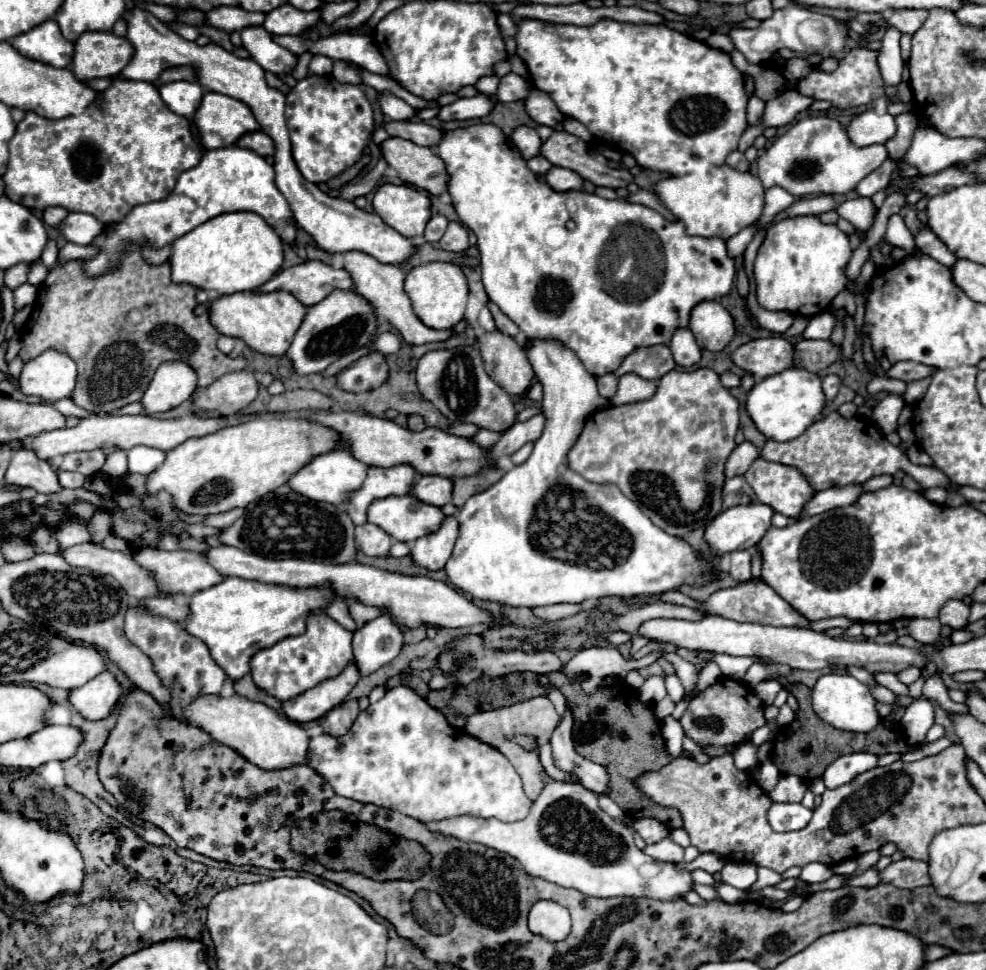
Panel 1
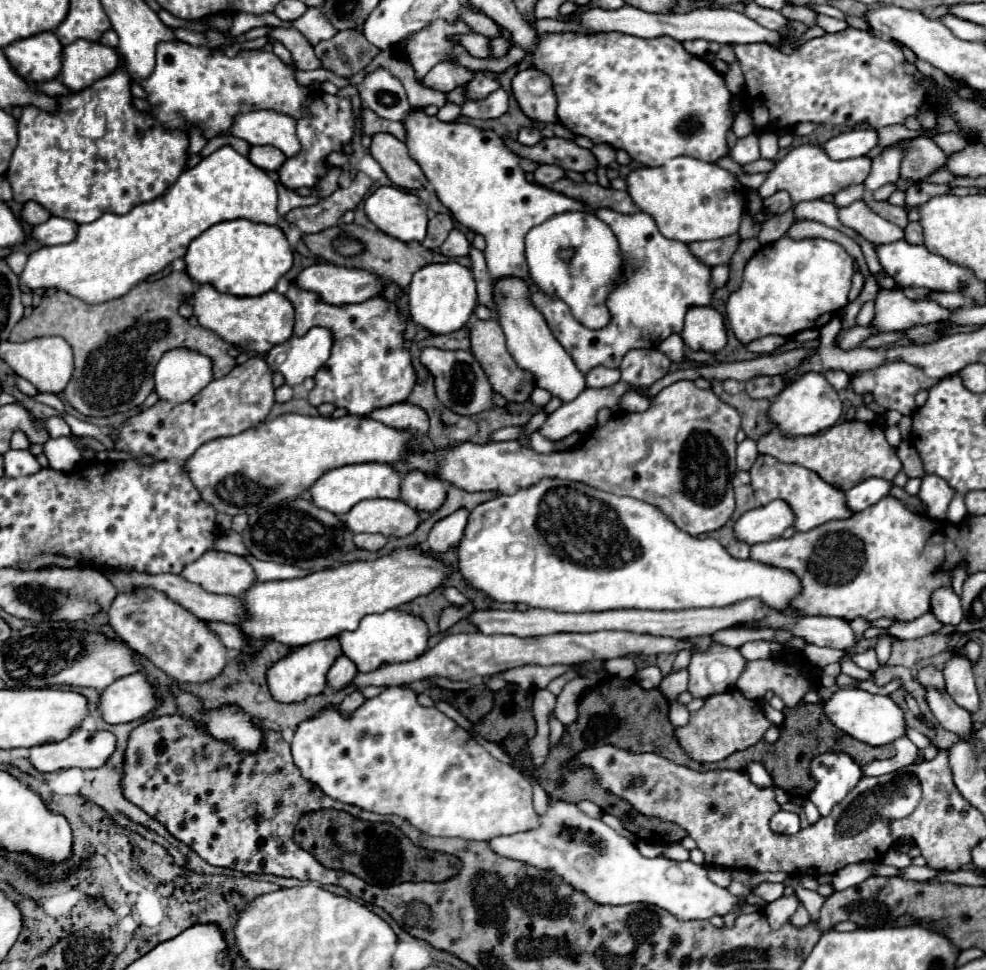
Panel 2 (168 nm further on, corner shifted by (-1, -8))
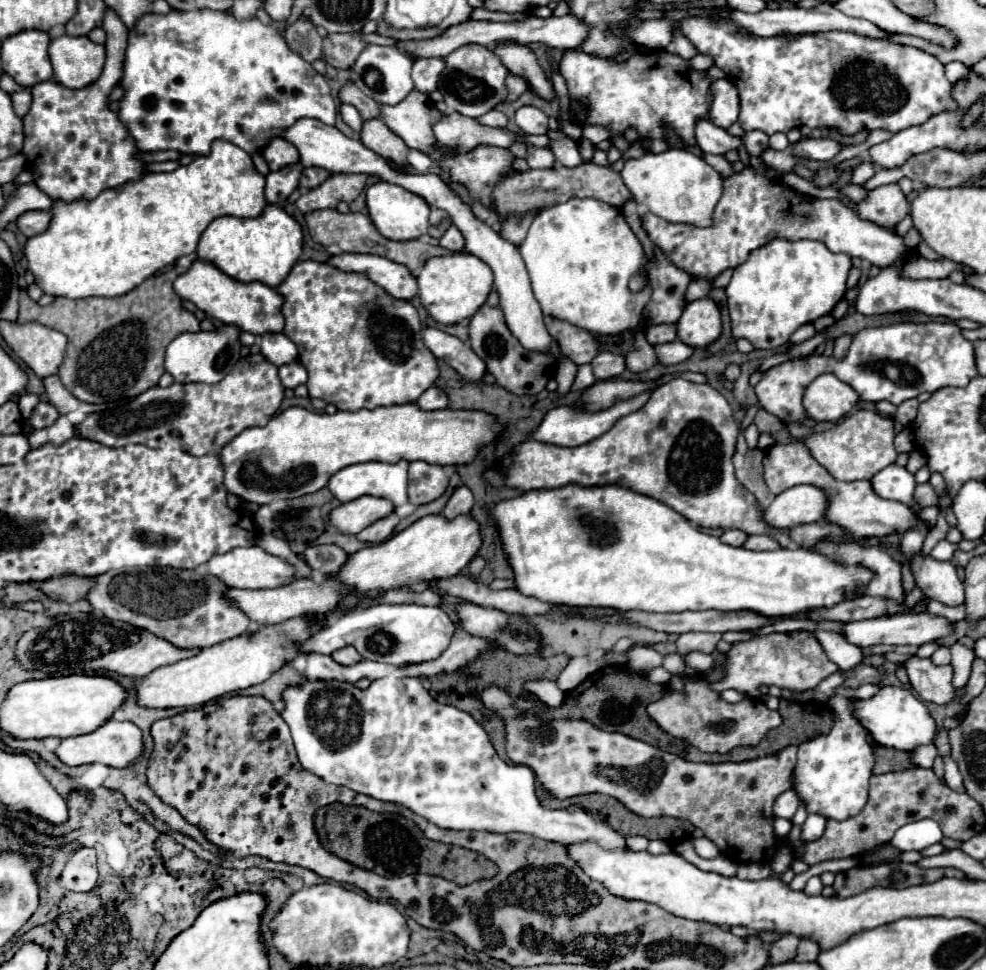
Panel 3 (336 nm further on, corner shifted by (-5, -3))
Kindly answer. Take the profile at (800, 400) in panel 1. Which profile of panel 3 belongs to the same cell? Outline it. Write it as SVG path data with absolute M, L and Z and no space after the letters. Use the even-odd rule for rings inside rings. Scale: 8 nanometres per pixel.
M831 373L817 377L803 395L803 405L815 421L839 421L857 403L857 391Z

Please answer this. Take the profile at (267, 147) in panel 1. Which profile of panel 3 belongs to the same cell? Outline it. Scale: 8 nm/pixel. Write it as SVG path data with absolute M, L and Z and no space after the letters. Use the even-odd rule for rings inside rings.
M275 137L271 139L271 143L263 149L263 157L269 163L271 171L279 171L287 165L299 163L299 151L293 143L285 141L283 137Z

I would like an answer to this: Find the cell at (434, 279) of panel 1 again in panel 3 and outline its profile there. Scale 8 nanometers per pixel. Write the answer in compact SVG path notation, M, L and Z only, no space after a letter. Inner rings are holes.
M461 251L429 259L423 271L417 275L417 283L421 303L429 311L429 315L437 323L453 325L467 317L473 317L473 313L477 313L477 309L487 301L487 295L493 287L493 271L479 257Z

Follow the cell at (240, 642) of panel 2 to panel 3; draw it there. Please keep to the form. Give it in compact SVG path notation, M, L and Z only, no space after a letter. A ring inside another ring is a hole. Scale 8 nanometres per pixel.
M373 605L369 609L351 611L331 621L331 627L317 631L309 641L303 643L303 653L325 653L331 655L335 649L353 645L363 659L389 663L395 667L425 663L437 659L457 631L457 625L441 607L423 605Z

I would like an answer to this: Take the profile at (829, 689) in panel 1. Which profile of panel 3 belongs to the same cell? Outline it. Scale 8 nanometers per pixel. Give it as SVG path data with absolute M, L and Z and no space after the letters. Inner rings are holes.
M881 687L871 699L855 703L857 719L869 729L873 739L883 747L893 747L899 751L915 751L921 745L933 743L937 735L937 723L931 717L927 705L919 701L911 691L901 687Z

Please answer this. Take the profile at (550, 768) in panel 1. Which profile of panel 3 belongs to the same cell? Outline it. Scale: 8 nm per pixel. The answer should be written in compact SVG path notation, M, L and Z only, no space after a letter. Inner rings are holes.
M533 681L533 683L527 683L527 689L531 693L535 693L545 705L551 705L551 707L557 707L561 701L563 701L563 691L555 685L555 681Z

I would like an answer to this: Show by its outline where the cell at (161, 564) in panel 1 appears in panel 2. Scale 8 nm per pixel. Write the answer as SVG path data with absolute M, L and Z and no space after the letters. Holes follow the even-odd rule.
M207 550L199 560L187 564L181 576L211 594L229 596L239 596L257 582L253 568L243 556L217 550Z

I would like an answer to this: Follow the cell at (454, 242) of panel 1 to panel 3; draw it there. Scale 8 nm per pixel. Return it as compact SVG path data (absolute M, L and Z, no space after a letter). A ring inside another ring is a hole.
M451 225L451 227L443 233L443 237L439 239L439 245L445 247L445 249L449 249L449 251L463 251L465 239L463 239L461 231L459 231L455 225Z

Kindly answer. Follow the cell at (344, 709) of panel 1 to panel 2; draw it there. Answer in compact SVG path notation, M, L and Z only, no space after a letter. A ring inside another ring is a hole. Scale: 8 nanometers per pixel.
M359 690L351 692L351 694L341 702L341 708L339 708L341 716L343 716L343 718L349 718L349 716L351 716L363 702L365 702L365 698L363 698L363 694L361 694Z

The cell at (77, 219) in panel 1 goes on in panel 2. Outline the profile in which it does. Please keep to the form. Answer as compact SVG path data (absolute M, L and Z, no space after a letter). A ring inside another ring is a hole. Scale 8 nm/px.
M49 218L47 222L39 224L33 228L31 236L37 238L43 244L55 246L55 244L69 244L73 242L73 238L77 238L77 222L67 220L67 218Z

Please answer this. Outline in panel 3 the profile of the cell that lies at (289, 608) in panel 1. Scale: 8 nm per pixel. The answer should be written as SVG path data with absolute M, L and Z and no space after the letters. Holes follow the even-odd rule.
M443 515L423 517L405 531L387 539L385 543L365 547L347 559L337 579L351 585L355 593L345 597L345 605L353 607L357 605L361 595L377 597L379 591L391 587L413 585L417 581L429 581L437 577L453 577L475 557L479 547L481 533L479 523L473 519L473 515L461 515L453 521L449 521Z

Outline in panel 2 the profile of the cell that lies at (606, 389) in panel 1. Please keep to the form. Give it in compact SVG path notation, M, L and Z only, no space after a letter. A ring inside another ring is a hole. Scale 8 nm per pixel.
M597 366L587 374L587 388L609 388L619 382L619 370Z

